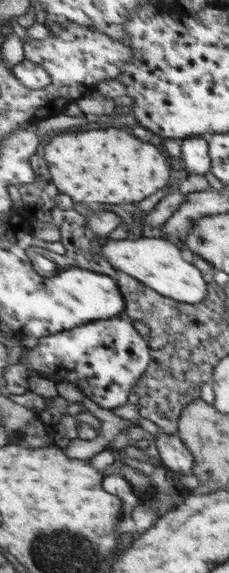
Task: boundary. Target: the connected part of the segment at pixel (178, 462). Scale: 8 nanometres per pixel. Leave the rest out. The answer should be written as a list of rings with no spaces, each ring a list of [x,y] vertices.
[[[158,430],[157,438],[154,442],[166,468],[179,475],[193,472],[196,458],[188,450],[181,437]]]

